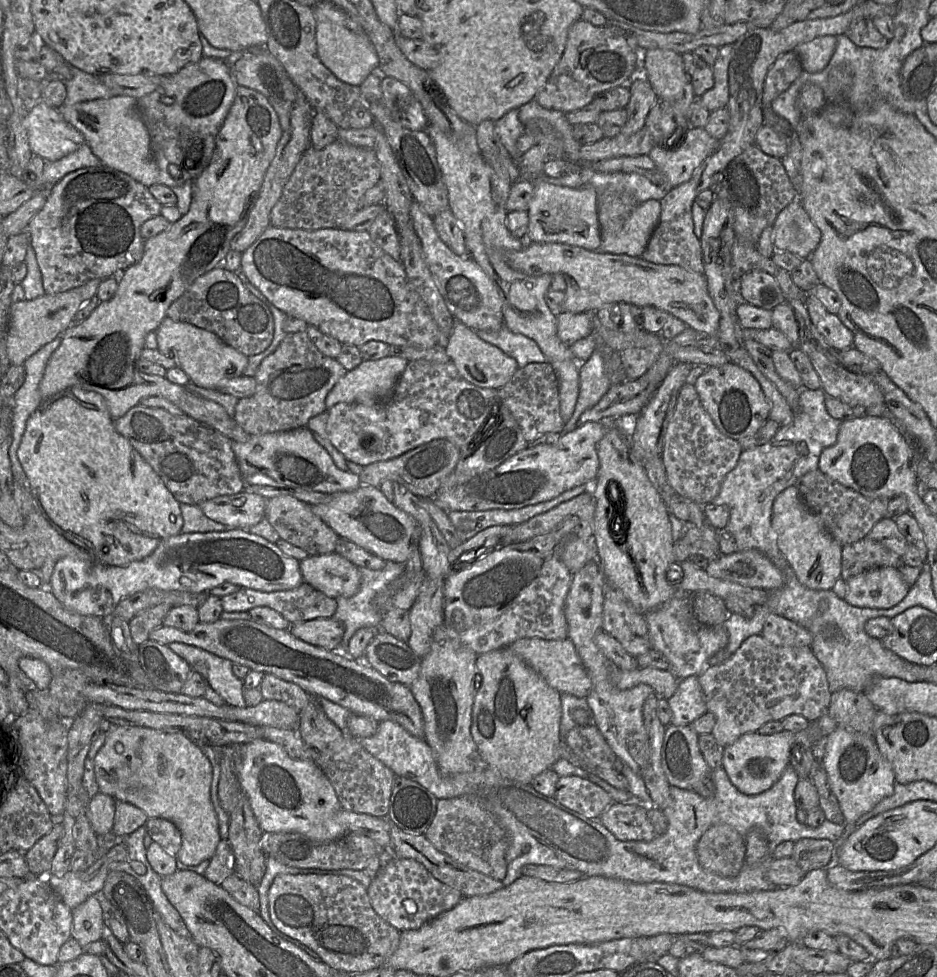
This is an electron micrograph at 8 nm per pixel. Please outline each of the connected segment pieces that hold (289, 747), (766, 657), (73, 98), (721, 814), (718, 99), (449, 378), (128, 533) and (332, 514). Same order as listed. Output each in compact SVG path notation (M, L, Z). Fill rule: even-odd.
M271 726L259 727L262 728L262 739L279 744L290 757L317 762L318 752L307 746L296 730L280 729Z
M752 635L745 639L737 651L722 664L707 665L699 675L699 683L707 710L716 719L712 734L724 747L744 734L758 732L769 721L782 721L791 715L801 715L810 722L816 721L827 714L832 696L826 672L811 647L774 646L761 635Z
M66 61L72 78L64 80L66 86L66 99L64 104L72 105L79 102L96 99L108 99L115 96L114 92L105 86L97 76L86 73Z
M386 720L379 722L376 733L371 737L359 739L361 745L374 757L389 767L395 776L403 776L429 790L438 799L449 799L455 797L467 797L474 799L480 806L490 812L505 830L509 847L506 851L507 871L502 880L504 886L510 885L522 876L522 869L528 864L547 865L558 869L572 869L580 871L585 877L602 876L615 878L634 883L664 882L673 883L709 893L747 893L754 891L768 891L775 889L767 877L767 872L772 860L775 848L784 841L796 842L803 838L828 839L835 843L845 830L844 824L836 824L827 819L821 826L811 828L800 823L797 818L797 805L794 798L794 790L799 781L794 768L789 764L783 771L777 782L767 791L757 795L746 795L741 793L730 781L723 767L712 771L713 782L716 792L712 798L704 798L694 790L684 790L670 785L671 804L661 810L668 819L668 829L665 833L657 835L651 841L620 841L618 840L599 819L589 819L575 812L554 797L547 797L537 792L531 784L506 779L499 774L479 767L468 773L454 775L443 775L437 765L436 758L430 746L423 738L410 734L398 723ZM717 823L726 823L734 827L744 838L748 830L754 826L762 828L768 841L768 854L758 863L745 865L739 874L732 878L724 878L705 871L696 855L696 845L701 836L708 828ZM529 845L530 850L523 854L523 846Z
M732 45L719 48L718 57L712 66L714 85L697 100L702 103L711 113L725 108L729 101L729 75L728 68L733 56Z
M414 360L409 361L392 389L392 394L382 404L337 403L312 417L307 427L329 440L346 460L365 467L375 462L396 458L435 439L446 439L458 448L467 445L493 411L497 397L499 397L497 389L478 387L466 381L452 361L437 363Z
M70 387L43 399L26 422L17 456L37 510L57 532L100 563L126 566L149 556L163 539L182 533L180 503L130 442L115 430L106 402L96 392Z
M361 485L354 491L331 494L327 503L312 505L312 511L320 517L339 537L343 537L386 562L405 563L412 550L418 546L420 527L415 519L392 504L378 487Z

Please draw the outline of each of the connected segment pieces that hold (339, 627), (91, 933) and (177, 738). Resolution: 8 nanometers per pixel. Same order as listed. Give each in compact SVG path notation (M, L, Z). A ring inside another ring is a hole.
M333 618L293 624L289 631L300 640L329 651L337 650L344 635L343 625Z
M97 895L73 909L71 938L83 948L86 945L103 939L106 931L103 911Z
M111 725L107 732L106 739L94 759L94 773L99 787L99 792L112 796L115 800L120 800L133 804L142 809L148 818L163 818L173 822L182 836L182 844L175 855L177 860L188 866L195 866L203 861L210 860L214 855L219 842L221 841L219 833L219 823L217 813L211 799L212 785L212 764L201 747L186 735L175 732L166 732L143 726L116 726Z

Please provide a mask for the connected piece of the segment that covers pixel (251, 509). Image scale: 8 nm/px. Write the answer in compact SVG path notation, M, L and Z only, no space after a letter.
M243 490L203 501L198 506L216 522L230 528L249 529L265 517L267 500L259 494Z

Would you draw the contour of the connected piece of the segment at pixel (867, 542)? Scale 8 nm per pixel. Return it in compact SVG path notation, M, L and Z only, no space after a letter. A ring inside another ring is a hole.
M864 537L851 544L842 546L841 576L847 581L867 570L879 567L897 567L902 564L900 556L880 543Z

